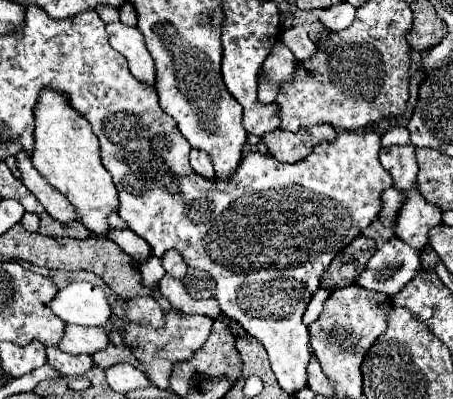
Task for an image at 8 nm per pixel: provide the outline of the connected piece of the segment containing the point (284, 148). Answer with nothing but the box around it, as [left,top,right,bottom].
[263,125,337,163]

